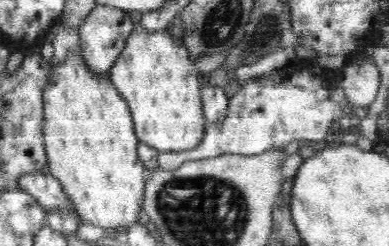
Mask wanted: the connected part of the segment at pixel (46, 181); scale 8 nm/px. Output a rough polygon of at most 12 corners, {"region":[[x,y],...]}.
{"region":[[51,175],[18,178],[46,210],[71,210],[74,203]]}

